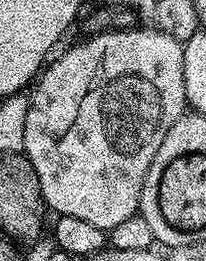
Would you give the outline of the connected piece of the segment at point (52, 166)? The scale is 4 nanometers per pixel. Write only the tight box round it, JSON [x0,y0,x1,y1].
[23,28,186,232]

